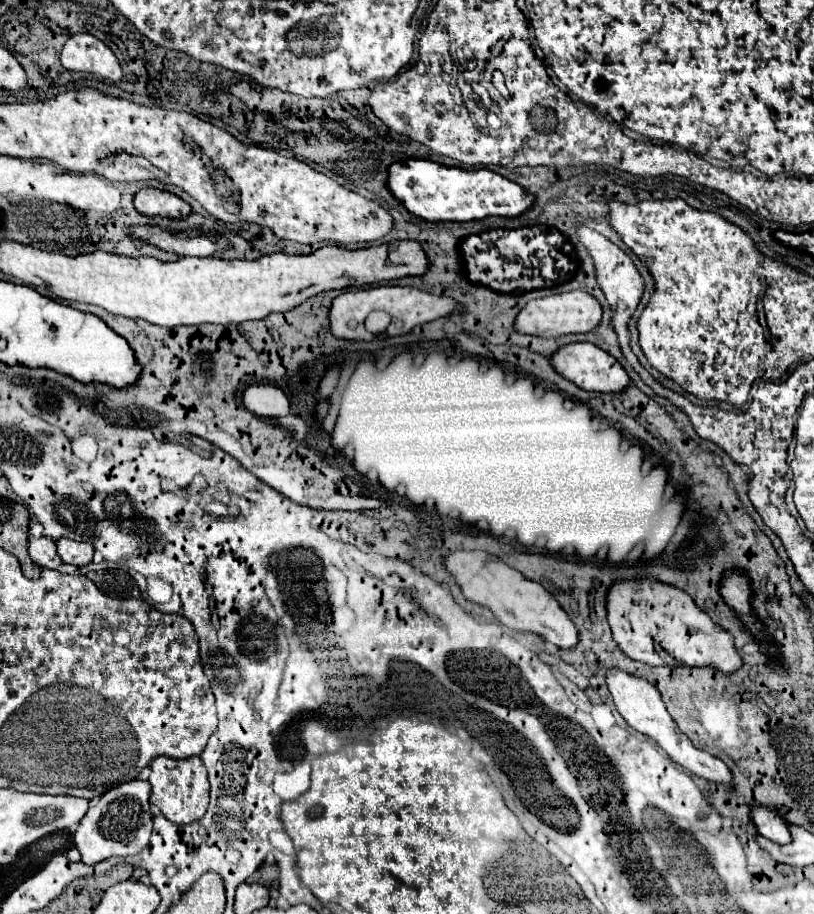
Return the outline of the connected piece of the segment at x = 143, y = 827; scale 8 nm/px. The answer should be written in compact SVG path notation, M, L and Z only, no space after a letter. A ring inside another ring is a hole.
M133 779L113 787L111 791L101 795L99 801L91 803L87 815L81 819L75 831L75 847L79 849L81 861L85 865L95 865L109 857L129 857L147 847L153 829L149 793L151 787L147 781Z

